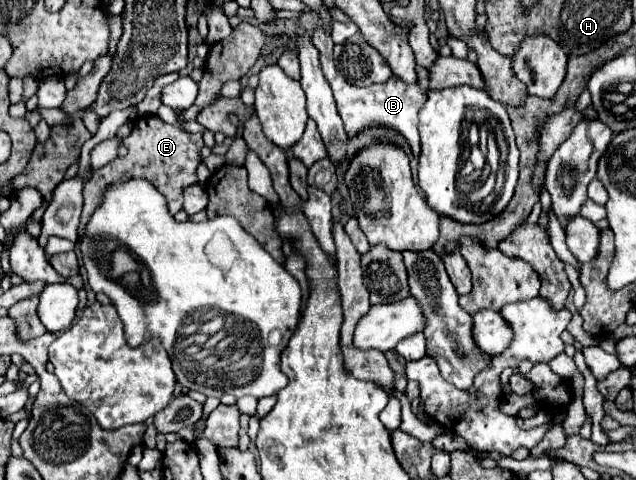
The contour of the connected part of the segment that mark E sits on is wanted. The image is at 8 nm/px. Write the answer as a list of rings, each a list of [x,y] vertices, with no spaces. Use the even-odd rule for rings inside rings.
[[[143,115],[143,117],[137,117],[133,121],[131,135],[123,143],[129,149],[127,155],[117,157],[111,163],[97,169],[93,173],[91,181],[87,181],[83,187],[85,205],[83,205],[83,213],[81,213],[79,235],[85,235],[85,227],[93,215],[93,211],[99,207],[99,203],[103,199],[101,195],[107,191],[109,185],[123,183],[129,179],[145,179],[145,181],[153,183],[153,187],[157,187],[157,191],[167,199],[169,213],[175,215],[183,207],[183,189],[197,183],[195,169],[199,165],[199,149],[203,147],[203,135],[201,133],[189,133],[181,127],[167,125],[161,119]]]

